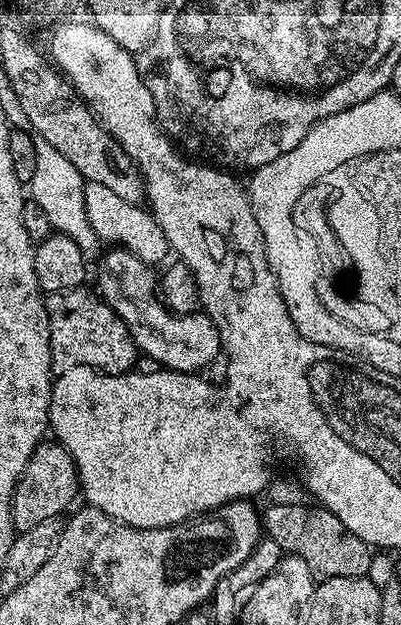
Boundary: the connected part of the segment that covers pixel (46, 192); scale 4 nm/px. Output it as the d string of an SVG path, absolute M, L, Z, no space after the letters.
M34 136L34 145L36 146L36 174L32 174L32 182L28 186L28 196L48 214L48 222L52 222L54 232L59 236L72 238L76 246L80 246L80 254L88 262L94 262L99 259L100 239L96 230L89 225L88 214L85 213L85 188L87 181L82 179L80 170L60 154L60 150L48 146L44 138Z

